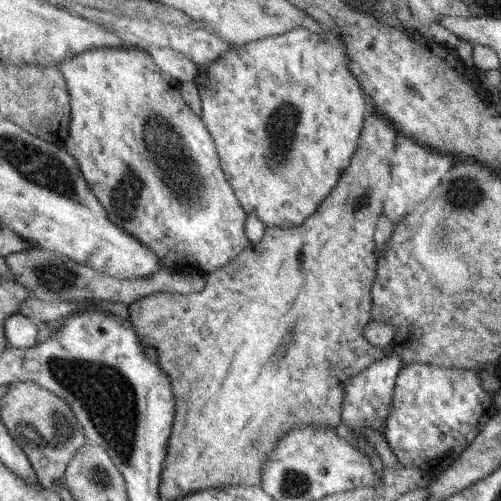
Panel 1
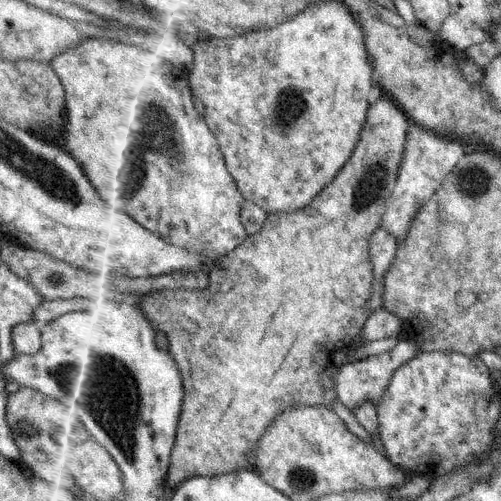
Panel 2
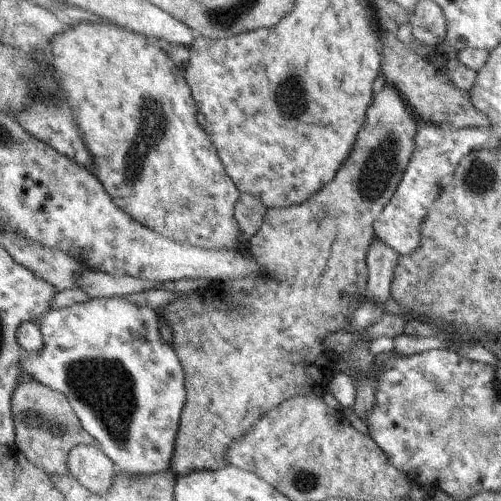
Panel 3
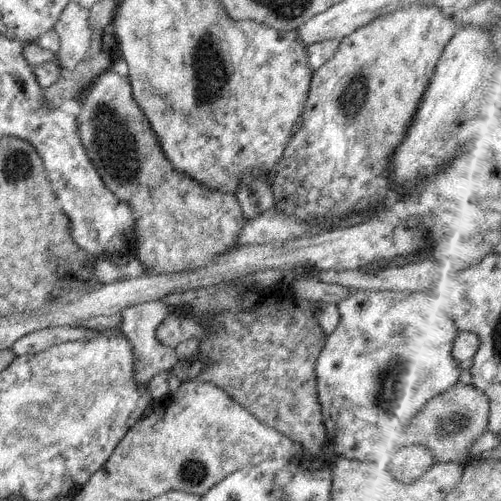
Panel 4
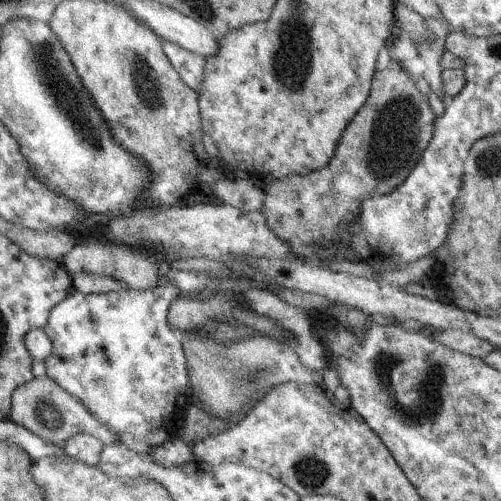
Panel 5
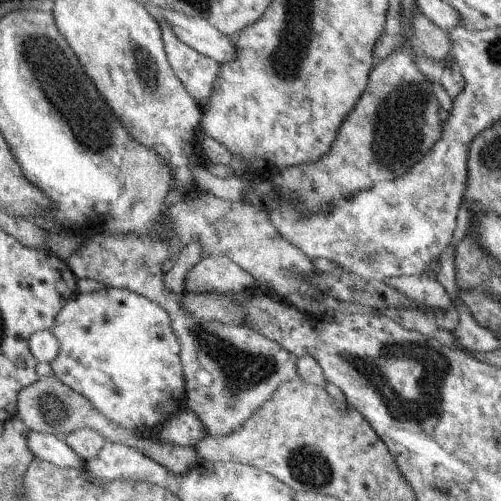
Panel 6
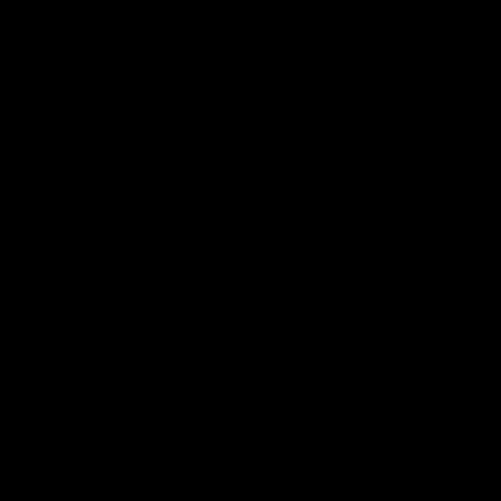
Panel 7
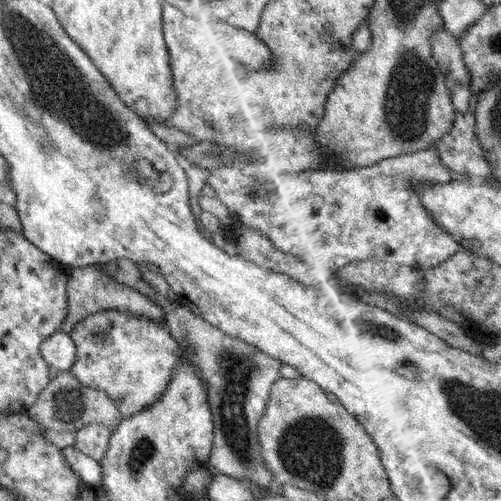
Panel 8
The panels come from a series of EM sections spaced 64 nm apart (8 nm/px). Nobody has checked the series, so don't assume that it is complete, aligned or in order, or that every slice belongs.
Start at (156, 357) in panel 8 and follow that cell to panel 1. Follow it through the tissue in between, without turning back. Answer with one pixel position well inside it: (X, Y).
(94, 360)

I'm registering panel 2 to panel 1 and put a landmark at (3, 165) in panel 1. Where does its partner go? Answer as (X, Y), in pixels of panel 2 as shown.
(2, 169)

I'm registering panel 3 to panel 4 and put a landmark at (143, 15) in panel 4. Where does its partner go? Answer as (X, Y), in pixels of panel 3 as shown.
(359, 20)

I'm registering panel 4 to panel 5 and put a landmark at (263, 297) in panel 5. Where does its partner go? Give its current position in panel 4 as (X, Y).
(239, 292)

